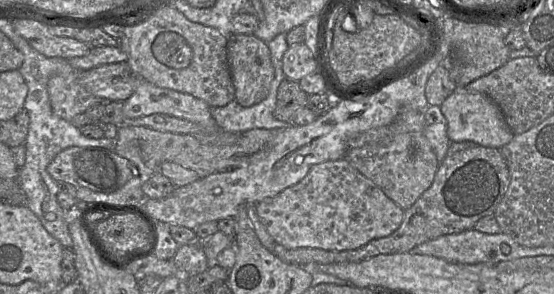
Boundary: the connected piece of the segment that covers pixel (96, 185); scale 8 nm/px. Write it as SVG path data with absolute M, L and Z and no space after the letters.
M68 147L54 157L47 171L57 182L68 182L76 187L85 187L100 193L115 192L123 187L133 175L127 159L114 150L102 147Z

